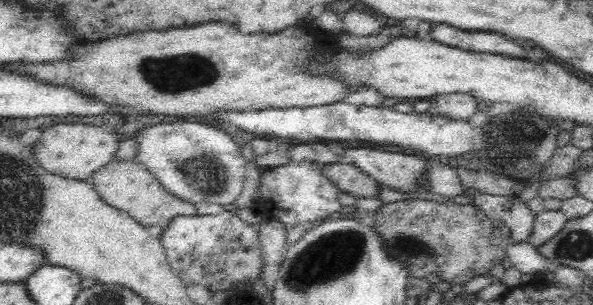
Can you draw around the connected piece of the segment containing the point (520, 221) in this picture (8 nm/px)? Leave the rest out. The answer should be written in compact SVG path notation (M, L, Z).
M476 192L469 195L470 204L492 221L501 221L511 229L511 242L525 241L534 223L534 214L523 200L515 197Z

